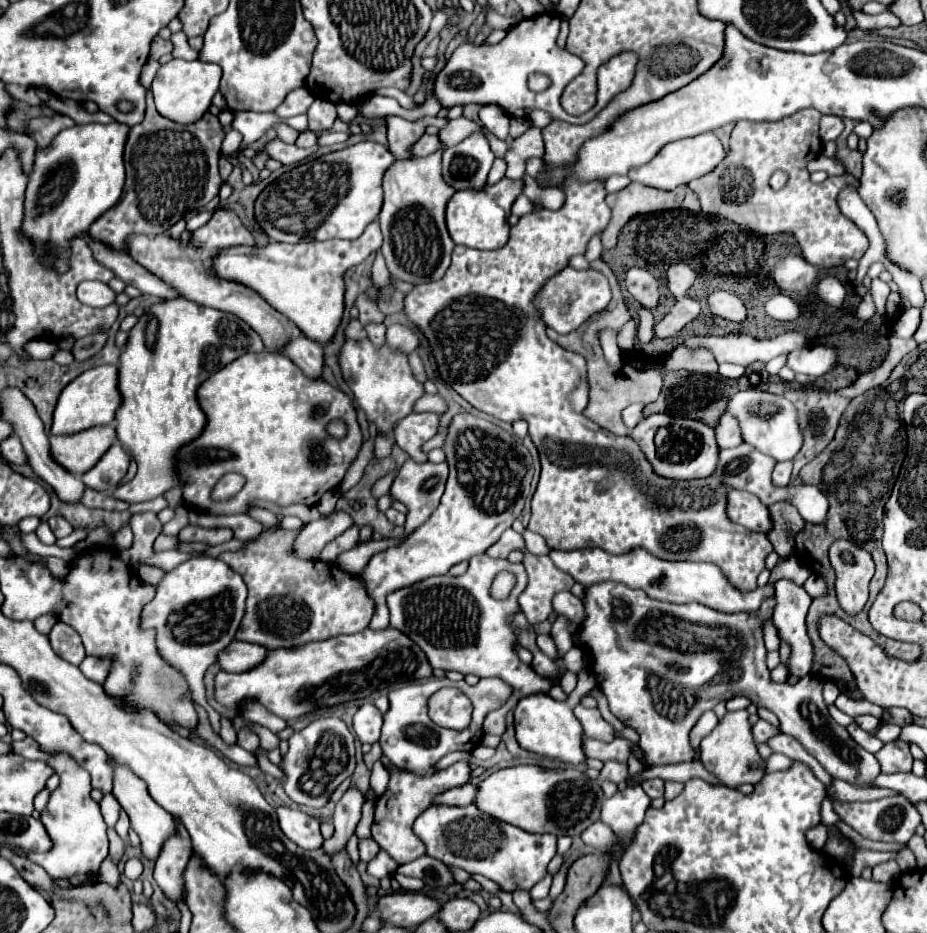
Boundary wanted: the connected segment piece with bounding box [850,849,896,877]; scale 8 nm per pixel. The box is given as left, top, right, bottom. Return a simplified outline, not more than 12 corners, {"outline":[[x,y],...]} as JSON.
{"outline":[[864,851],[854,857],[850,875],[858,877],[864,865],[896,859],[896,853]]}

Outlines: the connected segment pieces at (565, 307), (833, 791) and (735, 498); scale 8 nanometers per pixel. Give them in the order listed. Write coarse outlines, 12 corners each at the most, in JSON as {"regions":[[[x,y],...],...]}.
{"regions":[[[564,267],[534,297],[544,325],[576,331],[610,303],[608,279]],[[838,781],[828,797],[838,801],[872,801],[892,797],[896,791],[860,789]],[[728,491],[728,517],[752,531],[772,529],[768,507],[752,493]]]}

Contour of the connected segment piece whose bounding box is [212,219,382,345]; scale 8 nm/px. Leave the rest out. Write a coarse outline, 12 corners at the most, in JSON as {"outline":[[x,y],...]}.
{"outline":[[382,245],[226,247],[212,269],[252,287],[308,339],[332,343],[344,273]]}

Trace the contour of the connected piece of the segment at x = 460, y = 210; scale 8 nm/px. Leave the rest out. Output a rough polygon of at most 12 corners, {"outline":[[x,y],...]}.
{"outline":[[522,179],[456,191],[446,227],[456,245],[500,249]]}

